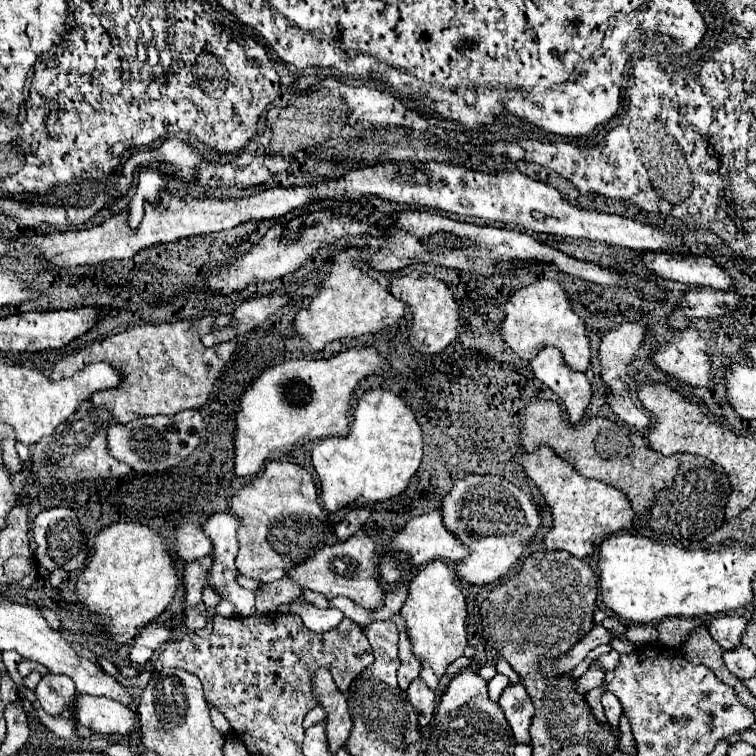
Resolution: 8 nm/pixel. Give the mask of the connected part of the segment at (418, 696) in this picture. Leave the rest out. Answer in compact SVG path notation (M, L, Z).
M416 678L406 692L408 692L408 698L410 698L416 714L418 714L420 726L426 726L432 720L432 714L434 714L434 708L436 708L434 690L428 688L422 678Z

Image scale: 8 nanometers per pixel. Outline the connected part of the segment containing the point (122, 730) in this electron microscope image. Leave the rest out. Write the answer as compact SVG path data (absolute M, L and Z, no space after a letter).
M76 694L76 720L100 734L136 734L140 732L138 716L122 702L104 696Z

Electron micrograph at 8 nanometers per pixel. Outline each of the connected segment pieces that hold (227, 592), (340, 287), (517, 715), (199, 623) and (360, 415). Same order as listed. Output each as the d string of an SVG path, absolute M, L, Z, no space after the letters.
M220 512L220 514L214 514L210 516L210 520L204 524L204 532L214 540L214 568L210 570L210 586L214 586L226 600L230 600L236 610L240 612L240 616L250 616L254 614L254 598L256 598L256 590L248 590L248 588L242 588L238 582L236 582L236 576L238 576L238 570L236 570L236 554L238 554L238 528L240 528L240 518L232 512Z
M348 248L337 253L334 256L332 270L322 284L322 290L314 296L308 308L298 312L294 328L312 344L314 350L322 350L324 344L332 340L380 332L382 328L392 326L404 316L406 304L396 300L388 288L380 286L378 280L370 278L356 266L362 261L362 257L365 257L366 252L368 248Z
M520 682L508 684L508 688L504 690L504 694L500 696L498 702L502 704L502 710L506 714L506 720L512 728L516 742L530 742L528 728L530 728L530 720L534 716L534 706L532 706L532 700L530 700L526 688Z
M194 606L194 608L186 608L186 618L184 618L184 624L190 628L190 630L200 630L200 628L206 628L208 624L208 616L206 616L206 610L200 612L200 606Z
M370 390L366 392L354 410L354 422L346 438L326 438L312 450L312 464L318 472L322 486L322 504L326 510L336 512L344 506L364 506L372 502L382 502L392 496L398 496L416 474L422 460L422 430L414 418L414 412L406 406L402 398L388 390Z

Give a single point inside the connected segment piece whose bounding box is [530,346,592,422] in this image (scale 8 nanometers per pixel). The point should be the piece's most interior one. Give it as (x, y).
(573, 388)

